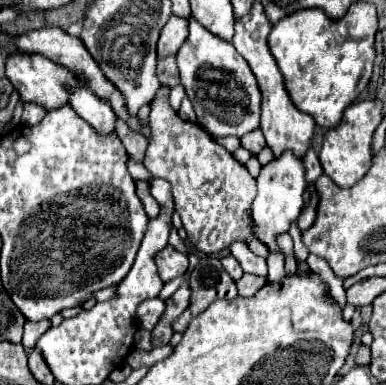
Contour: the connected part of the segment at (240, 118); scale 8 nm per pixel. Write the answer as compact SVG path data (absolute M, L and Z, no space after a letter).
M190 18L190 34L178 50L180 80L186 88L198 124L212 136L244 136L258 128L260 122L260 88L244 58L236 52L232 42L224 42L208 34L194 18Z

